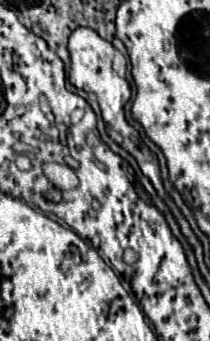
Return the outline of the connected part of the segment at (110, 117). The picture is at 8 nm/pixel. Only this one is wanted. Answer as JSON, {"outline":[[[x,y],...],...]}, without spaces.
{"outline":[[[79,27],[71,33],[69,37],[69,55],[71,55],[71,71],[69,71],[69,83],[75,85],[77,89],[83,89],[83,91],[93,91],[97,95],[97,101],[99,101],[99,107],[101,107],[101,113],[103,113],[103,121],[107,125],[107,133],[109,137],[121,145],[125,151],[129,151],[141,171],[151,179],[151,181],[161,181],[161,173],[159,173],[159,161],[153,153],[149,153],[147,149],[141,149],[141,137],[137,133],[135,127],[131,127],[127,121],[125,121],[125,103],[131,99],[131,87],[129,87],[129,81],[125,77],[119,77],[111,63],[113,63],[113,55],[115,55],[115,49],[109,41],[101,39],[93,29],[89,27]]]}

